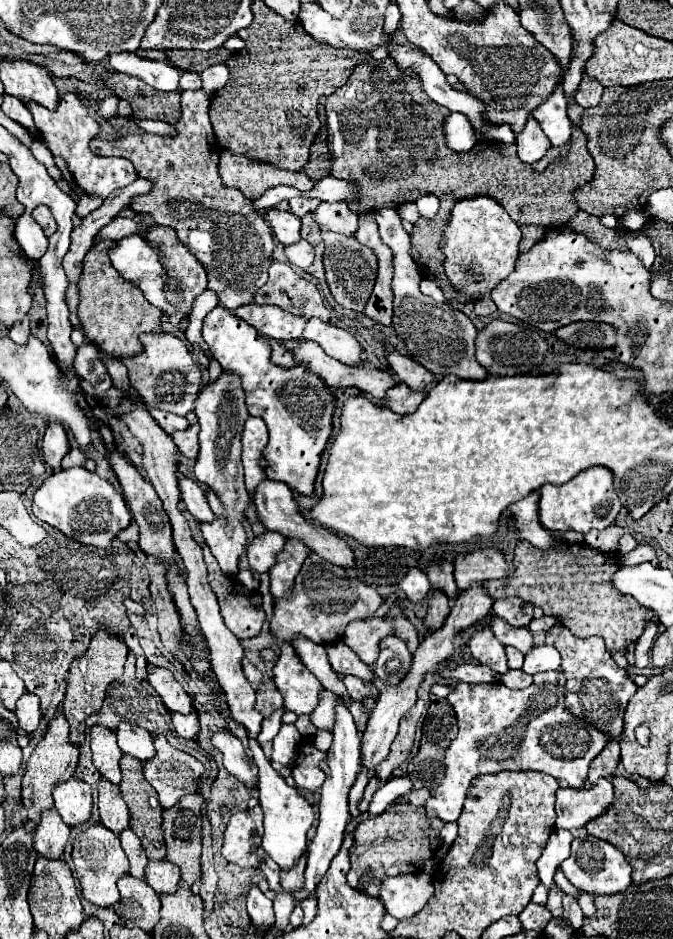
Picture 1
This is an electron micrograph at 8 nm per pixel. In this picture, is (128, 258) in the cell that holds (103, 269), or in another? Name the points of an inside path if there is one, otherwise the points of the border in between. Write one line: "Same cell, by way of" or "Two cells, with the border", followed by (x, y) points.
Two cells, with the border (116, 243), (116, 246), (112, 247), (109, 254), (111, 264), (126, 281), (134, 282), (137, 286), (140, 286), (145, 298), (153, 306), (156, 306)

